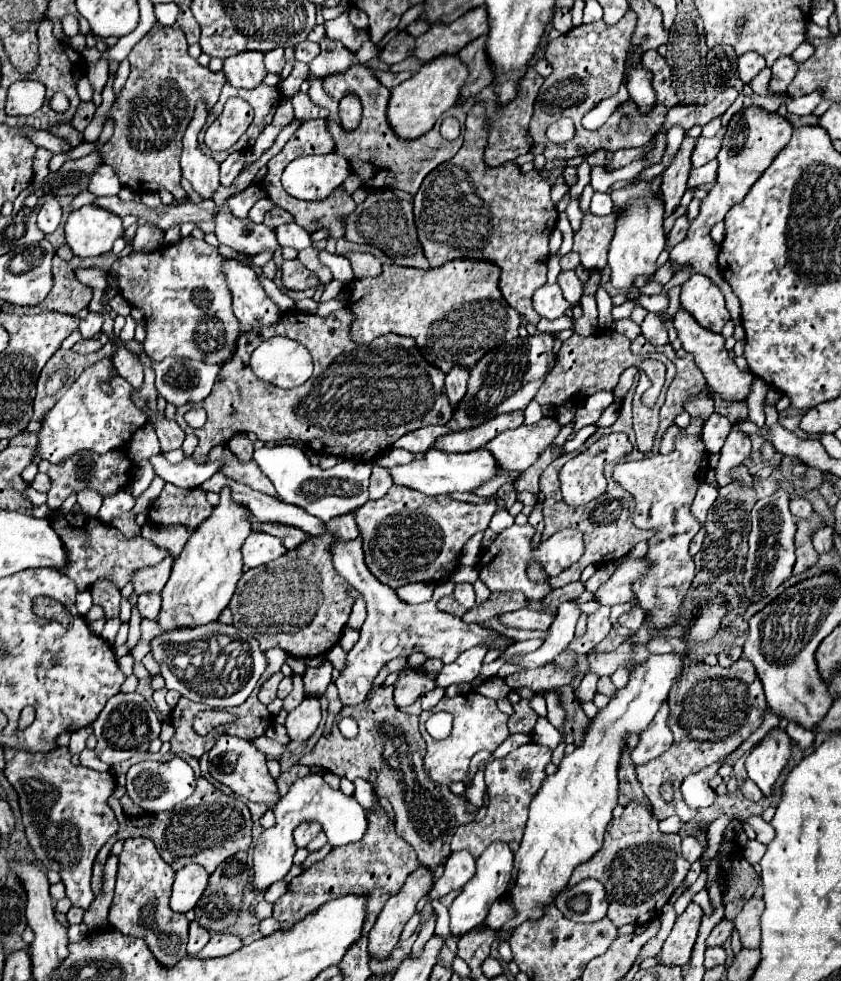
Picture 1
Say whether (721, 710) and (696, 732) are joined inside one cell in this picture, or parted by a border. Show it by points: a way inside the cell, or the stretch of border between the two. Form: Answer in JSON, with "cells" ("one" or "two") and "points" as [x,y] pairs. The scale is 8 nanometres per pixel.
{"cells":"one","points":[[726,729]]}

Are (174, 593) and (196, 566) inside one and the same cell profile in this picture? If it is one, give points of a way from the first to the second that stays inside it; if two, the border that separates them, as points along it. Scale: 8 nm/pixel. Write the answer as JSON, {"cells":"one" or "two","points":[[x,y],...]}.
{"cells":"one","points":[[185,578]]}

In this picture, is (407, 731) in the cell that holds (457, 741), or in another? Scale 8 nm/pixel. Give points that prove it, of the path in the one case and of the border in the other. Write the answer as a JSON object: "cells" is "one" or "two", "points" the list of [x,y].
{"cells":"two","points":[[419,716],[419,729],[426,743],[424,766],[435,783],[448,788]]}

